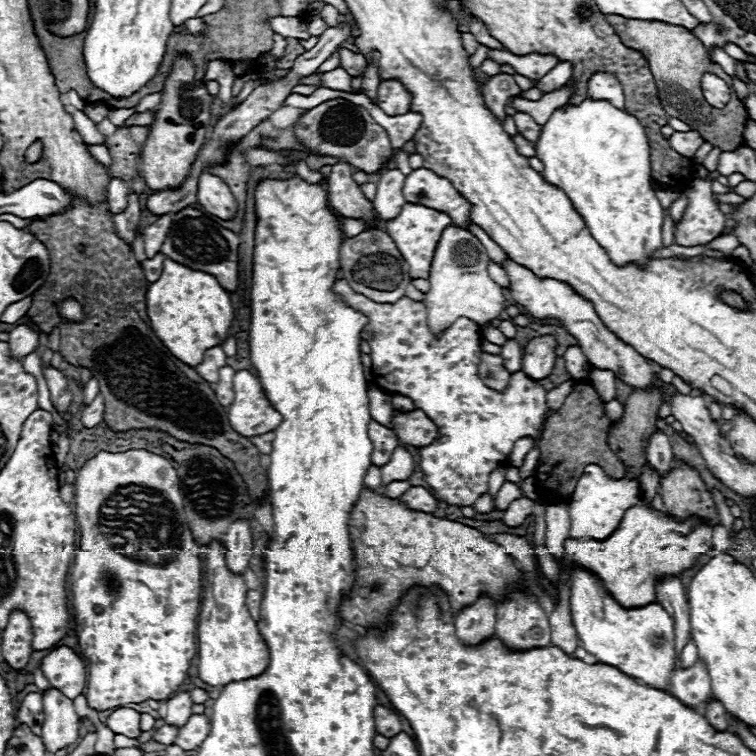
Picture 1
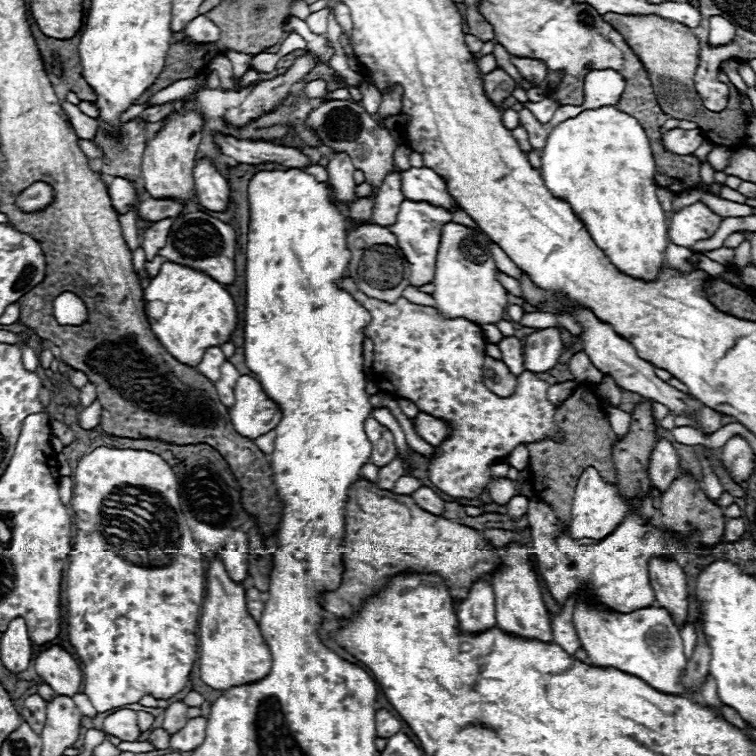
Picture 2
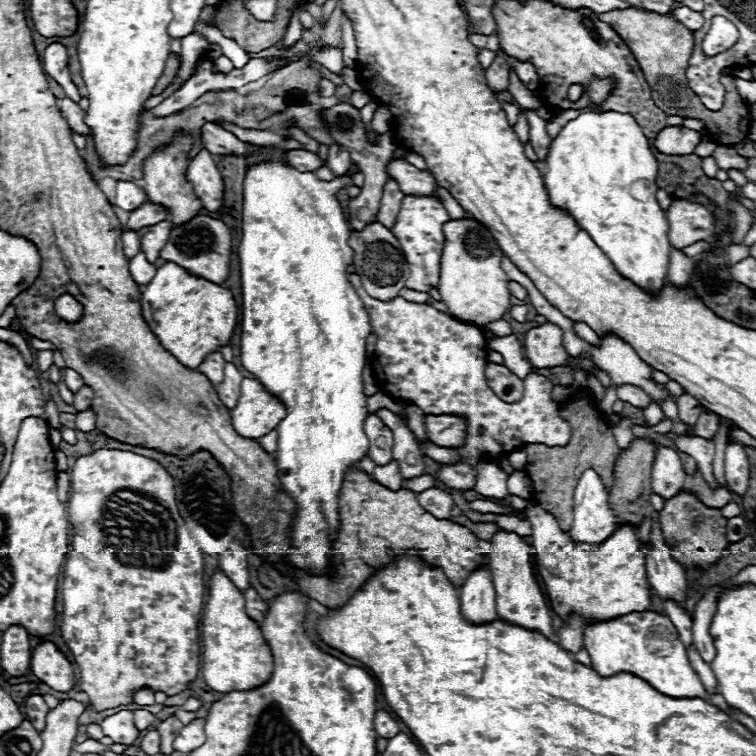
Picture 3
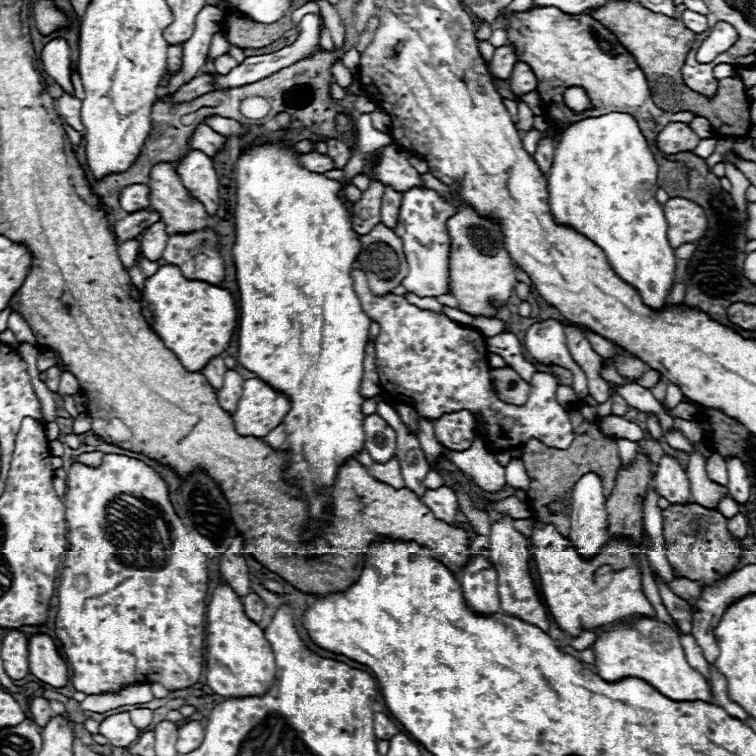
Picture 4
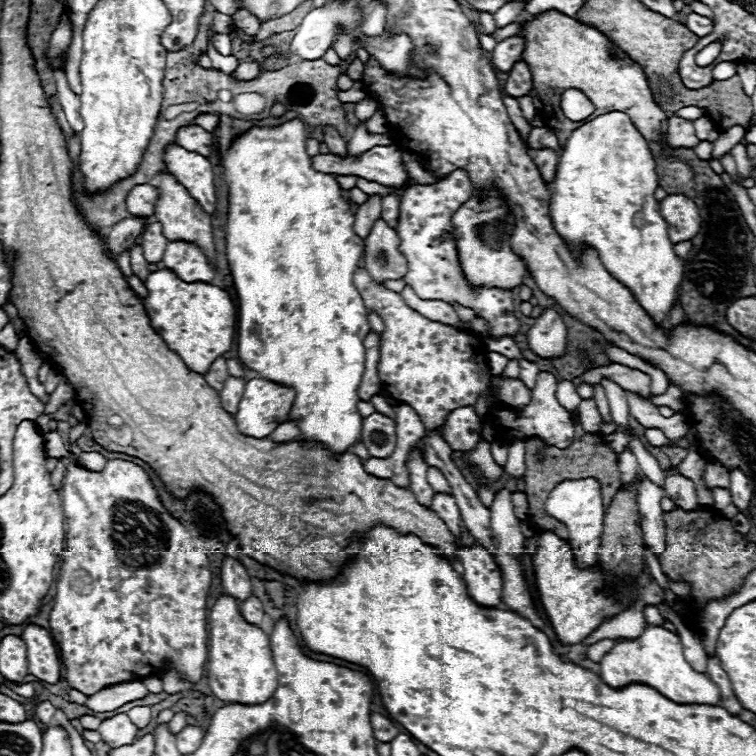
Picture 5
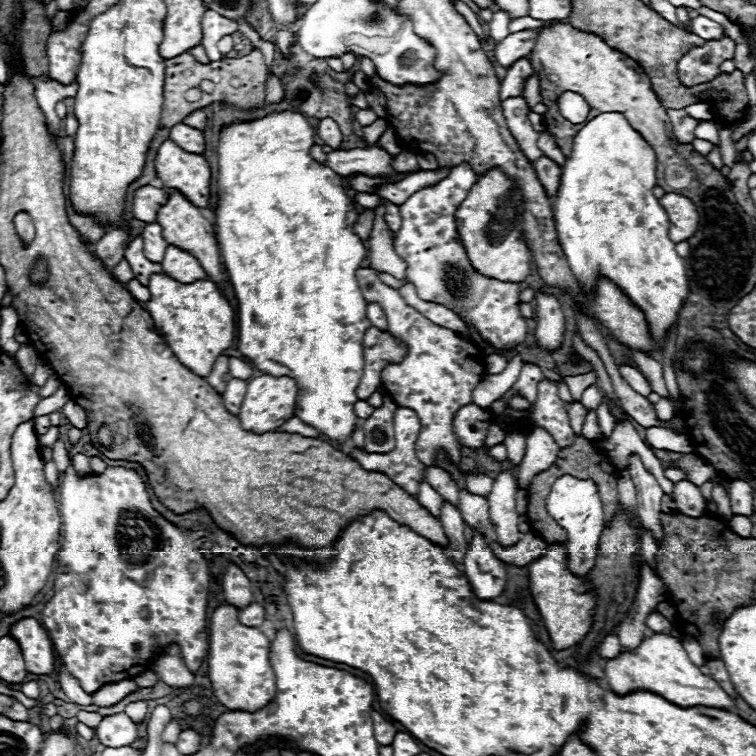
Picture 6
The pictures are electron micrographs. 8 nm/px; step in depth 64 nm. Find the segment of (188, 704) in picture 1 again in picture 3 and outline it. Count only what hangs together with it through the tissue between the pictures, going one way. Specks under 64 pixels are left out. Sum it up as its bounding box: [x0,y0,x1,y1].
[158,714,182,754]

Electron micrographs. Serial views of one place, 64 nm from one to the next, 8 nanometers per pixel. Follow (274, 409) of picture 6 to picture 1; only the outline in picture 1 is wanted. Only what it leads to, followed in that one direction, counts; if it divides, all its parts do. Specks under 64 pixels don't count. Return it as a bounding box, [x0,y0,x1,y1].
[228,370,282,436]

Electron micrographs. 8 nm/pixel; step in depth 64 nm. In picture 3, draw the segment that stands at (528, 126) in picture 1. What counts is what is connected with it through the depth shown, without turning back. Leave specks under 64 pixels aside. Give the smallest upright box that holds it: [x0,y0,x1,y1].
[524,110,550,160]

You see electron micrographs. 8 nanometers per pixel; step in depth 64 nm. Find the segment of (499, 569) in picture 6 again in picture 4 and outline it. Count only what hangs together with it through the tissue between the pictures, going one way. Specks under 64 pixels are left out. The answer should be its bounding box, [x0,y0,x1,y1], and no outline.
[460,554,500,614]

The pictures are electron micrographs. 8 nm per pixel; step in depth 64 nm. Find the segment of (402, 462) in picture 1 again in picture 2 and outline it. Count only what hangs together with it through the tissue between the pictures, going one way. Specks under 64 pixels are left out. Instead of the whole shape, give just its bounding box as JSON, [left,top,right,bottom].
[378,456,404,490]

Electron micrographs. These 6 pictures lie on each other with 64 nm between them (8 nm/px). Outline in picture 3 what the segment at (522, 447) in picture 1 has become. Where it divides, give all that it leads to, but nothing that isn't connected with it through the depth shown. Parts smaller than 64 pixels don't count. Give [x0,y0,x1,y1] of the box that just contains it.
[508,448,526,470]

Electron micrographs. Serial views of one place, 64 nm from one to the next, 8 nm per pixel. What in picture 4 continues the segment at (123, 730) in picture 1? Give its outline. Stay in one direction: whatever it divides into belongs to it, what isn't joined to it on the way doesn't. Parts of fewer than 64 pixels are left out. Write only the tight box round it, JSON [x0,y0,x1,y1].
[100,712,140,746]

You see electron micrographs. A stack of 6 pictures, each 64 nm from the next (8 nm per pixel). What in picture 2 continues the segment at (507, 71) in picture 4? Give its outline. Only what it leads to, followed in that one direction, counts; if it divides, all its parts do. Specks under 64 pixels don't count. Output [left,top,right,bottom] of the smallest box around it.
[484,68,516,108]

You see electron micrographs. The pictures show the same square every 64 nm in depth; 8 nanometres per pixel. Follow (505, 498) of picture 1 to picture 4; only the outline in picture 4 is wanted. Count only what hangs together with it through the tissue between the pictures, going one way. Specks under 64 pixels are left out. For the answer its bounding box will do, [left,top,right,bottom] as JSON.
[442,438,506,494]

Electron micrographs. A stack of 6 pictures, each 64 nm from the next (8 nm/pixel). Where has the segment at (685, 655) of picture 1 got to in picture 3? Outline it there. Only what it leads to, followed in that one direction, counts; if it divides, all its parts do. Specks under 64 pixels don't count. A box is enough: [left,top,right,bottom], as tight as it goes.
[664,602,692,648]

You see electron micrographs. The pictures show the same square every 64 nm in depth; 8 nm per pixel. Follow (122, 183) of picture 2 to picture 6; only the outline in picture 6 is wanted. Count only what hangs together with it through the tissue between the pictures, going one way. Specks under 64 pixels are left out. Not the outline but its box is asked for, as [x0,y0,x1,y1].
[132,186,168,222]

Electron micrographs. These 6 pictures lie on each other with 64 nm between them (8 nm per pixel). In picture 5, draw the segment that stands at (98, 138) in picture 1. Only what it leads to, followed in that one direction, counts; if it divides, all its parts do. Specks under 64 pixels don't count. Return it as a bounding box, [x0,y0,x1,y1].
[54,70,84,132]

